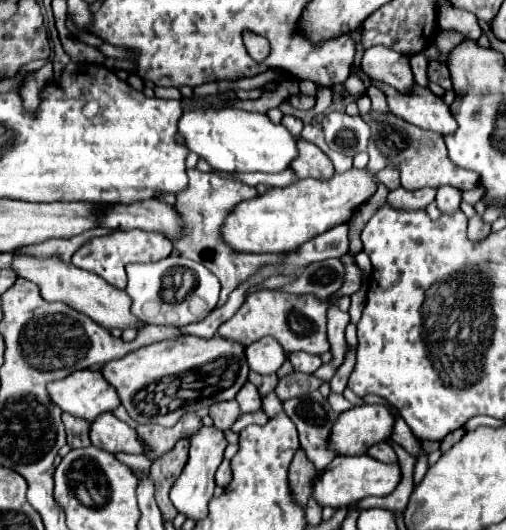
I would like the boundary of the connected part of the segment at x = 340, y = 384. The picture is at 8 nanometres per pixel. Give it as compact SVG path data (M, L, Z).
M347 345L345 363L341 363L339 371L335 371L335 375L333 375L333 379L331 379L331 391L335 391L335 393L343 393L343 389L347 387L349 375L351 375L351 371L353 371L353 365L355 365L355 351Z

